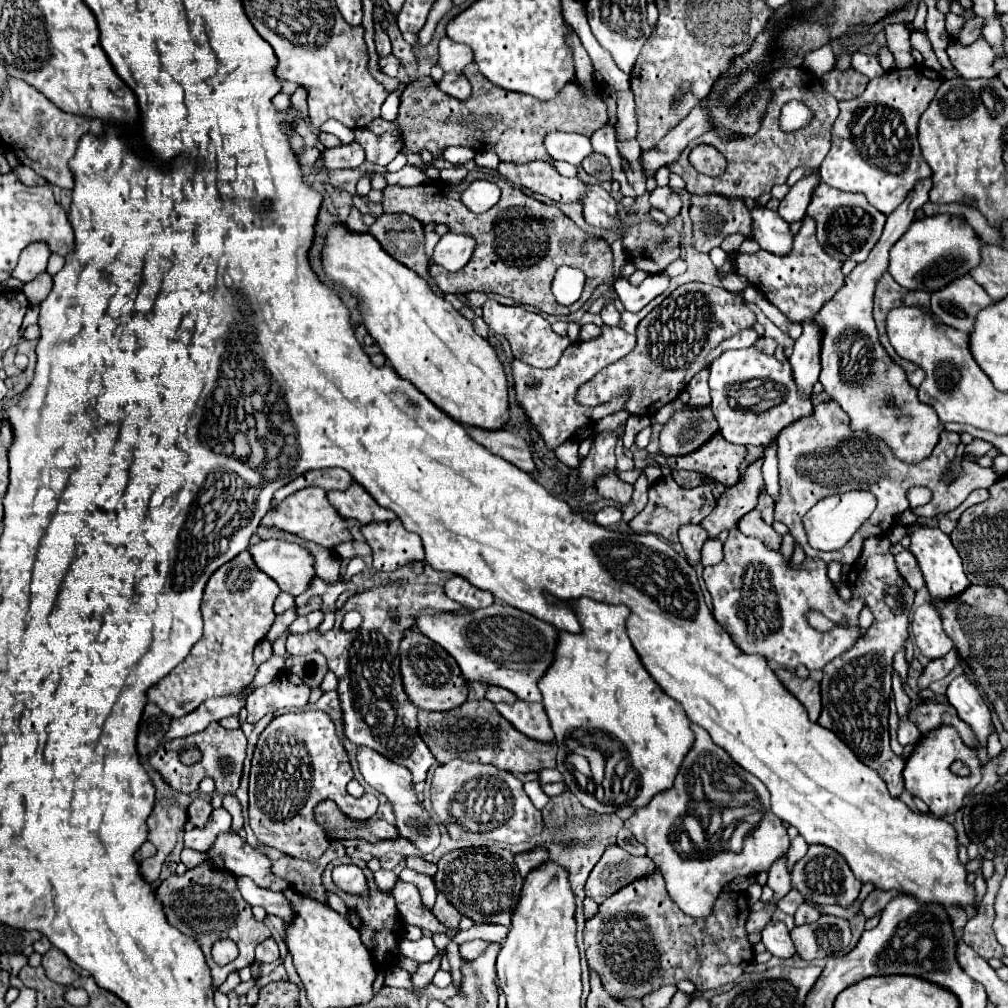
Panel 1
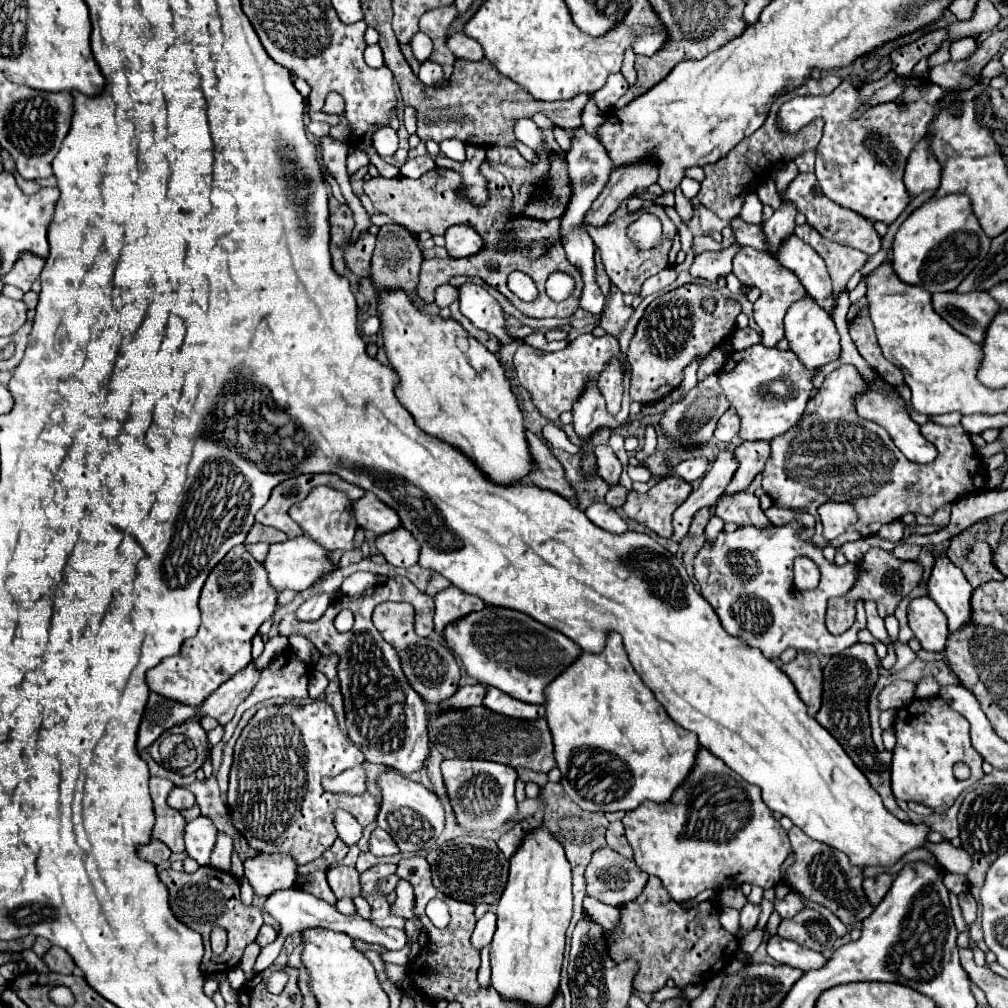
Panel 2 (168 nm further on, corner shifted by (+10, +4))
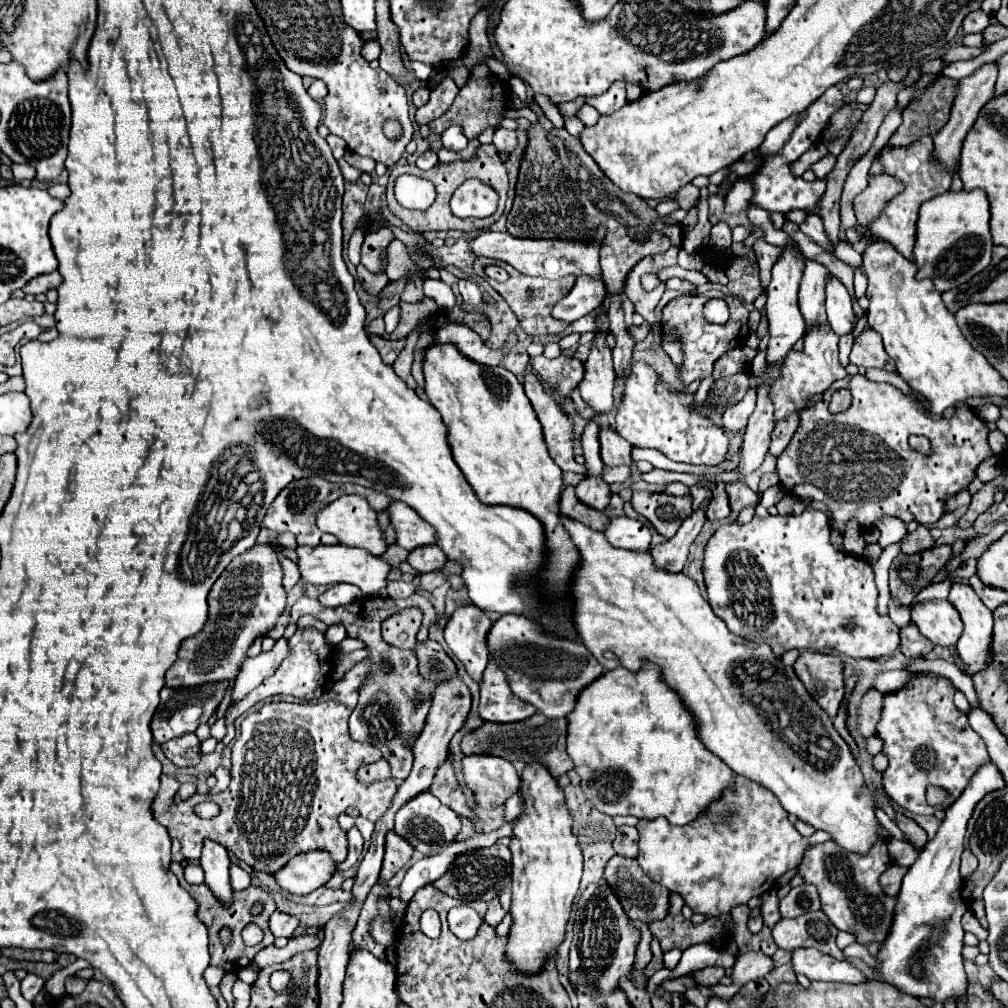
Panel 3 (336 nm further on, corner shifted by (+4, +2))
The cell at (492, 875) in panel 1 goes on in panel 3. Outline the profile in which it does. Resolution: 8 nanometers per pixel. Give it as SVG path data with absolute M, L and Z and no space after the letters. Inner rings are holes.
M495 843L487 849L479 849L479 851L457 857L457 861L449 867L449 873L445 873L445 877L437 879L433 885L441 893L455 897L455 899L491 901L493 897L497 897L501 893L503 887L509 885L509 881L511 881L509 875L511 875L511 851L505 845Z

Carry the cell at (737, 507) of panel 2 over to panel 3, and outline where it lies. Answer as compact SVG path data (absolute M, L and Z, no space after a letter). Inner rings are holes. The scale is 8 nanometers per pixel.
M743 481L727 483L727 495L729 495L729 501L731 501L731 509L735 513L739 513L747 505L757 505L757 501L759 501L759 495L753 493Z

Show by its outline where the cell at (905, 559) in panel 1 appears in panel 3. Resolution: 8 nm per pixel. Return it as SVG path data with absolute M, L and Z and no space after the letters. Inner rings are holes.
M919 525L913 533L907 533L905 539L901 541L901 551L903 553L917 553L917 551L925 551L929 547L935 545L935 539L931 537L929 529Z

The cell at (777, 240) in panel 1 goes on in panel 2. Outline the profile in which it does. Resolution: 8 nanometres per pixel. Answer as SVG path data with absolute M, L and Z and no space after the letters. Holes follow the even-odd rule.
M791 235L779 245L775 259L779 259L783 267L791 269L799 277L809 297L813 297L825 311L831 309L835 299L831 299L831 281L827 269L823 267L823 259L819 259L819 255L815 255L807 243Z

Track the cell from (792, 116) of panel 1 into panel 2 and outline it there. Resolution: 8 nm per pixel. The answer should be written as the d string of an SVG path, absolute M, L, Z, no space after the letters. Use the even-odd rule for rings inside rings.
M921 79L917 85L903 85L895 101L867 107L861 117L855 113L867 103L849 83L841 83L833 93L823 96L797 95L789 99L778 112L776 123L784 132L797 133L816 117L825 121L823 139L817 145L815 175L823 193L855 213L871 219L893 223L909 205L909 195L903 185L903 171L909 153L925 137L927 123L935 113L935 103L943 89L937 83Z

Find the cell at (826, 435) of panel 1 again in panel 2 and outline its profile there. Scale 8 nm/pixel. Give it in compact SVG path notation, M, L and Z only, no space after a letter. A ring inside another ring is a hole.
M841 365L829 373L821 389L809 399L799 427L791 427L791 431L771 441L771 455L761 471L763 491L771 497L775 507L801 509L815 517L815 535L811 541L819 549L829 545L821 535L822 523L817 512L819 503L825 503L827 499L851 501L859 513L857 523L833 541L833 547L839 547L847 541L875 535L881 525L897 521L905 513L931 517L943 505L975 493L985 485L987 469L981 459L977 459L969 435L961 425L922 425L921 434L937 447L939 453L933 463L913 463L893 445L883 427L865 421L855 413L853 397L863 393L863 389L861 375L853 365Z

